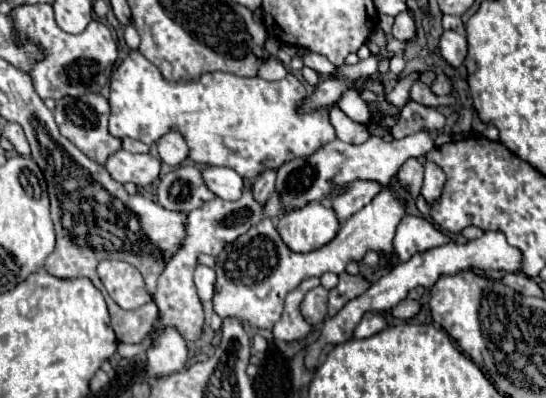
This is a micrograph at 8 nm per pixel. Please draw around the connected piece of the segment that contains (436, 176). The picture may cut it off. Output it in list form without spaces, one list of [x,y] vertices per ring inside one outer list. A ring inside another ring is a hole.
[[[427,162],[425,164],[425,182],[423,182],[421,194],[425,196],[425,200],[427,200],[429,206],[431,206],[431,202],[435,202],[435,198],[439,198],[439,194],[443,190],[443,182],[445,182],[443,170],[439,170],[437,164]]]

